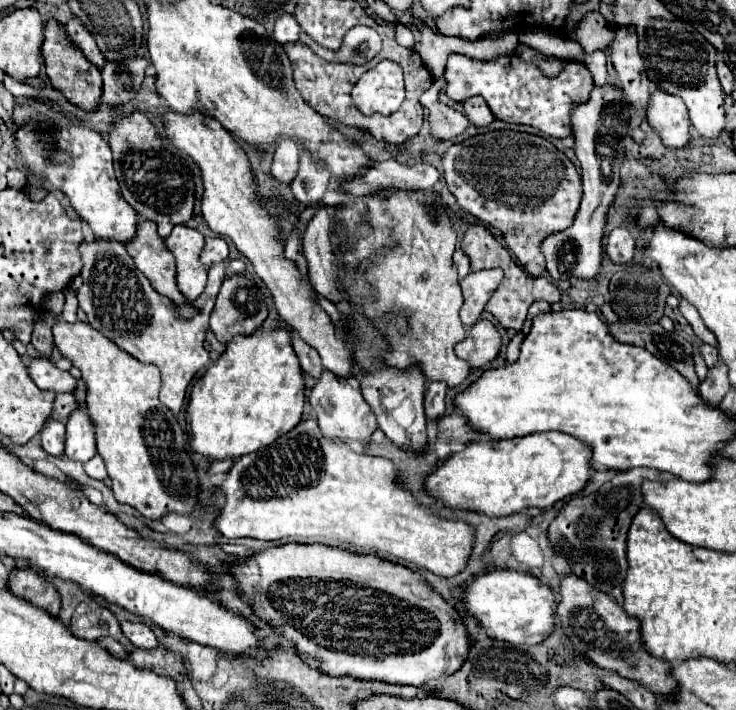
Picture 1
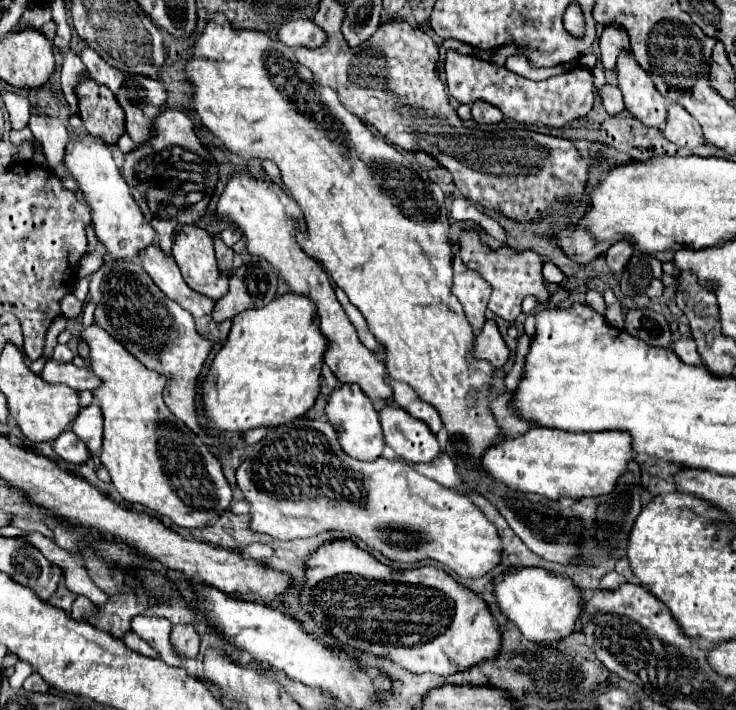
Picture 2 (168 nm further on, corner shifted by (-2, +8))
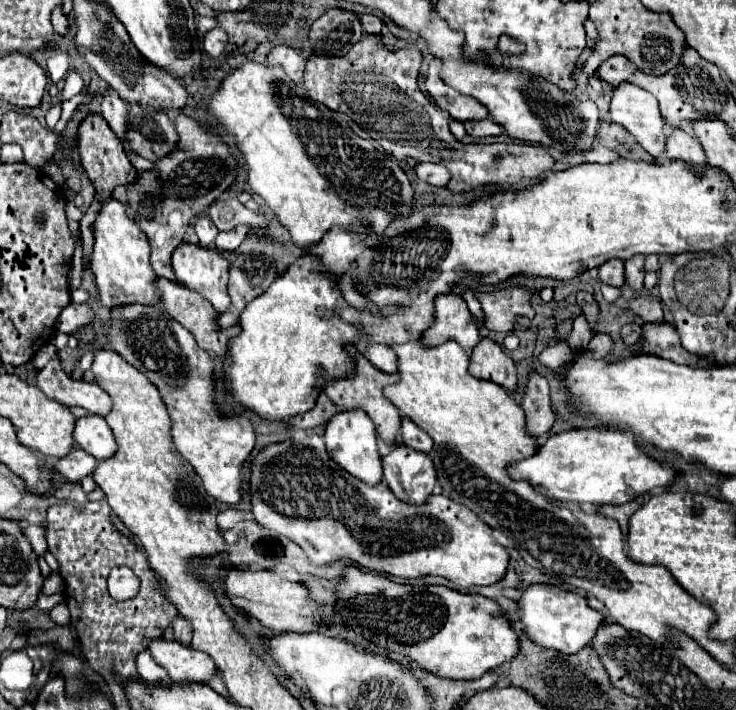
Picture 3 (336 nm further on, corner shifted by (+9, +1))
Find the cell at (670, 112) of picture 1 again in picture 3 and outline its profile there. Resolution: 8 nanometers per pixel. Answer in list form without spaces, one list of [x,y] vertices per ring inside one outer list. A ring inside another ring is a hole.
[[[675,129],[673,135],[667,139],[665,155],[669,161],[685,161],[685,163],[693,165],[697,175],[703,175],[703,171],[707,167],[707,159],[705,159],[699,139],[685,133],[683,129]]]

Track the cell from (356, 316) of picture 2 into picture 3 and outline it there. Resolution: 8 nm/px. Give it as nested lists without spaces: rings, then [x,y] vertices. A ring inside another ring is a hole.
[[[363,345],[363,355],[373,363],[373,367],[379,367],[383,373],[397,373],[397,355],[393,355],[393,349],[383,345]]]

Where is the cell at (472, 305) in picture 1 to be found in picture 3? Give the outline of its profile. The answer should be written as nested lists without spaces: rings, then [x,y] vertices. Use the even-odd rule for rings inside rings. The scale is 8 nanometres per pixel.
[[[453,293],[435,299],[435,323],[423,333],[421,343],[425,347],[437,347],[447,339],[457,341],[465,351],[471,351],[481,341],[465,301]]]

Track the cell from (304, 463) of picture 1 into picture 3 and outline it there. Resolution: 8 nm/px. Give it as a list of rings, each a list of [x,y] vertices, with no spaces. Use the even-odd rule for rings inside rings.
[[[297,433],[291,441],[265,447],[251,465],[251,505],[255,521],[295,541],[313,565],[347,561],[369,571],[395,575],[403,579],[419,579],[439,575],[455,585],[493,585],[507,573],[509,553],[493,539],[493,529],[467,507],[461,507],[445,495],[431,495],[425,505],[407,505],[399,501],[387,485],[369,487],[341,469],[325,451],[319,435]]]

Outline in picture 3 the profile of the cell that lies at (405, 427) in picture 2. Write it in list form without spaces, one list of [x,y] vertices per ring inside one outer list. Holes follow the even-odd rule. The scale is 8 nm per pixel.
[[[403,443],[391,445],[389,455],[383,457],[383,471],[385,471],[385,481],[387,481],[389,489],[393,491],[393,495],[397,495],[397,499],[401,499],[405,503],[413,503],[413,505],[425,503],[437,483],[437,473],[435,473],[435,467],[433,467],[433,461],[429,459],[429,455],[413,451]]]

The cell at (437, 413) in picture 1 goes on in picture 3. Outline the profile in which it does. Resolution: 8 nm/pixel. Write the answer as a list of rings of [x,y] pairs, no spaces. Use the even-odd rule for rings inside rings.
[[[403,419],[403,423],[401,423],[401,435],[403,435],[403,443],[407,447],[411,447],[415,451],[421,451],[421,453],[431,453],[433,439],[429,439],[429,435],[425,431],[421,431],[409,419]]]

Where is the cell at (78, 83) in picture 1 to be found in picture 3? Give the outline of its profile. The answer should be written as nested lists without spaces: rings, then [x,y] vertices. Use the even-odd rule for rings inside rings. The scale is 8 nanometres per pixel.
[[[89,115],[77,131],[77,143],[79,143],[79,155],[81,155],[81,165],[89,179],[93,181],[97,189],[97,199],[109,199],[113,195],[113,189],[117,185],[125,185],[133,181],[133,175],[137,175],[137,169],[131,165],[131,161],[125,155],[125,149],[117,135],[111,131],[111,127],[105,123],[103,117],[99,115]]]

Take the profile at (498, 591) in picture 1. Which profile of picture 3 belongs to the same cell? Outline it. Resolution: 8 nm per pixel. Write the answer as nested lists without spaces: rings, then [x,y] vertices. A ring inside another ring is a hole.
[[[531,585],[519,599],[519,615],[533,643],[555,649],[563,655],[575,655],[593,641],[599,625],[607,623],[607,615],[587,605],[587,599],[551,585]]]

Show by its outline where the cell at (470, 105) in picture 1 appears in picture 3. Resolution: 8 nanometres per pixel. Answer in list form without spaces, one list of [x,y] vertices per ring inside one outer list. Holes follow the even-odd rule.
[[[491,117],[477,119],[477,121],[465,121],[463,125],[471,137],[487,137],[487,135],[501,135],[503,133],[503,127],[493,123]]]

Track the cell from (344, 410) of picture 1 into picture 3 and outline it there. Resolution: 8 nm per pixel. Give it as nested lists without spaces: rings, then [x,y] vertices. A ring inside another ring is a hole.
[[[365,411],[337,413],[325,427],[325,445],[327,445],[329,457],[335,463],[339,463],[345,471],[349,471],[353,477],[357,477],[369,485],[377,485],[383,481],[381,455],[379,455],[379,447],[377,447],[377,431]]]

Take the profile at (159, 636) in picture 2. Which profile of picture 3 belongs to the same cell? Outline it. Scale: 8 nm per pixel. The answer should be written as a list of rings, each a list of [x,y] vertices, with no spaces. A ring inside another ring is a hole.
[[[155,639],[149,651],[175,683],[207,683],[217,673],[215,661],[209,655],[177,641]]]

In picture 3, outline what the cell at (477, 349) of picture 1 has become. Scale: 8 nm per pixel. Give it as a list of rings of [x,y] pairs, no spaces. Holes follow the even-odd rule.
[[[481,339],[479,345],[471,351],[469,373],[477,379],[493,381],[507,391],[517,389],[517,373],[513,359],[505,355],[505,351],[491,339]]]

